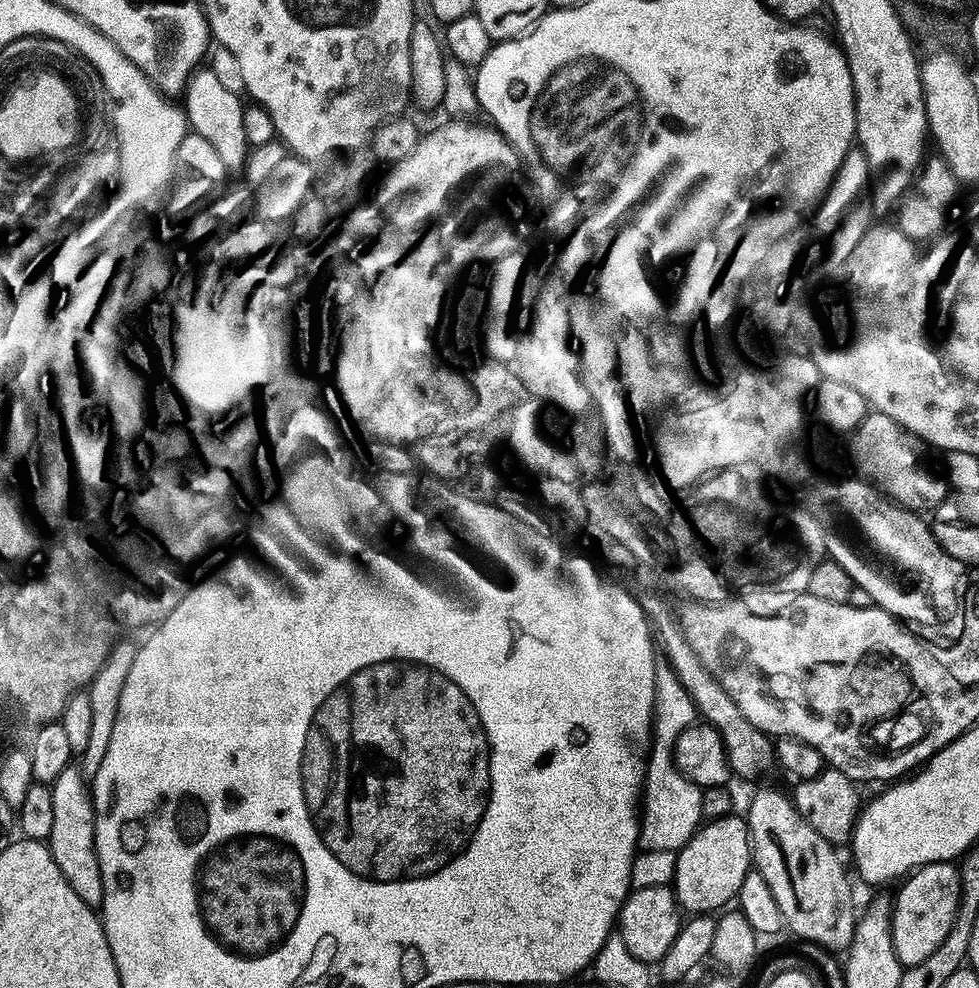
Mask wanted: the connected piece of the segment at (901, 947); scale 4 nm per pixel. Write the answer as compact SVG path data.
M955 863L931 864L912 873L902 887L894 896L892 941L901 964L911 970L935 954L955 926L962 897L961 871Z

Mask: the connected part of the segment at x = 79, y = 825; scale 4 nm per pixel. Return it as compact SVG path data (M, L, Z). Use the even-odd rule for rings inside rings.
M76 766L68 767L51 785L51 790L54 798L54 830L50 847L54 862L58 862L62 874L66 874L66 878L77 890L84 890L92 880L92 872L94 876L98 868L94 796L89 781L85 780L83 771Z

